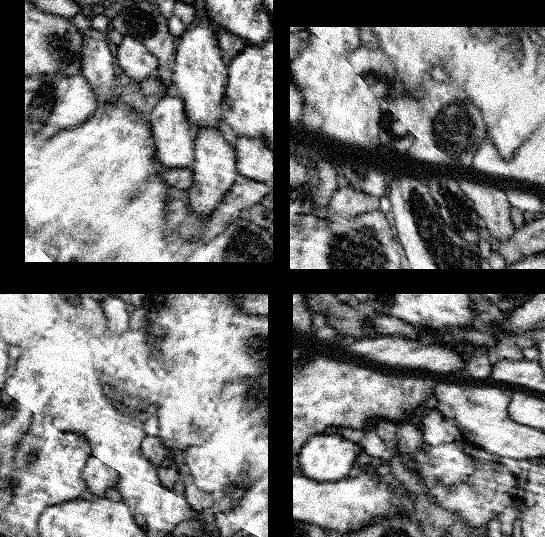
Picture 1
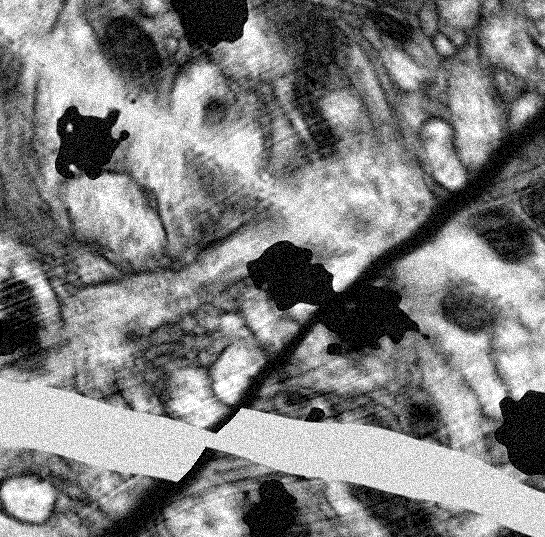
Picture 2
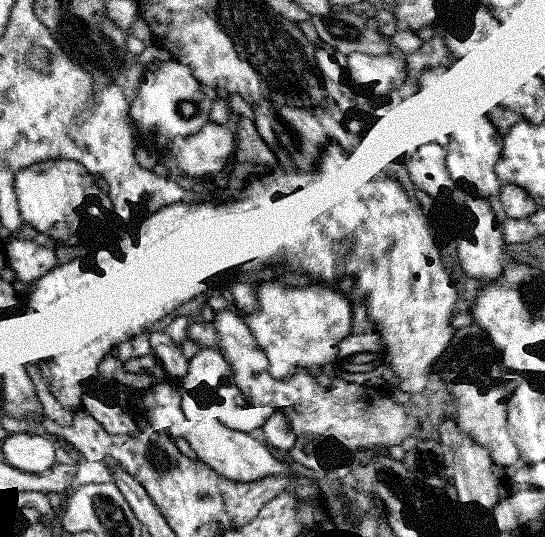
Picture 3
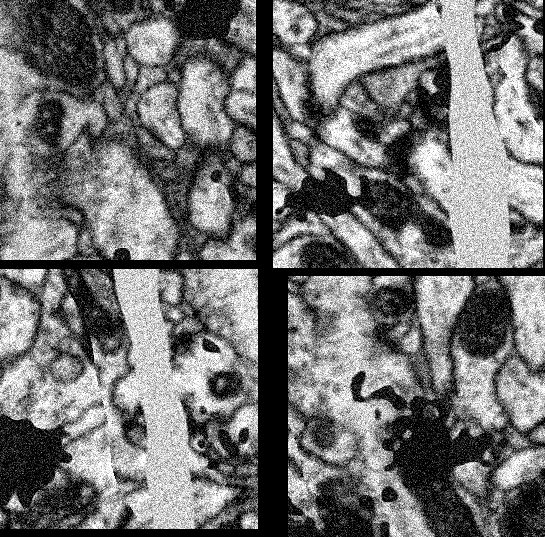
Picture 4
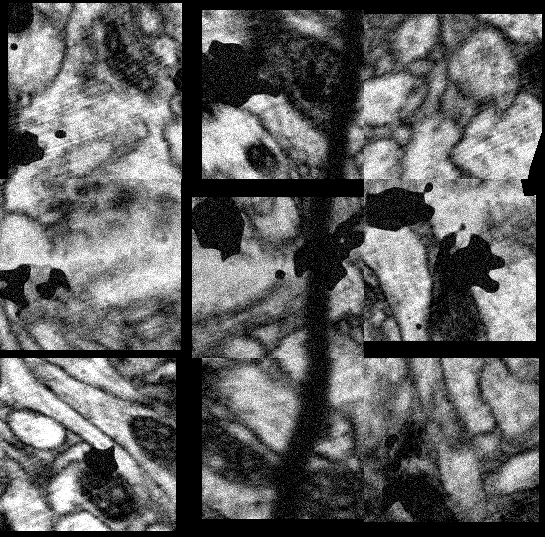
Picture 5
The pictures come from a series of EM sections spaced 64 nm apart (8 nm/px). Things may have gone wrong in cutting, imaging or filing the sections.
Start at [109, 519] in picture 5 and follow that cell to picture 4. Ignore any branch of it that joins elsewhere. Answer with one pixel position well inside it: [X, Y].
[321, 261]

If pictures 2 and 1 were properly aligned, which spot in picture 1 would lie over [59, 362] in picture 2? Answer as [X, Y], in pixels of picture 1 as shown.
[337, 380]

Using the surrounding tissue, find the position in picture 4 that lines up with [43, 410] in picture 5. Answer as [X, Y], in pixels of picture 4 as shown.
[278, 174]

